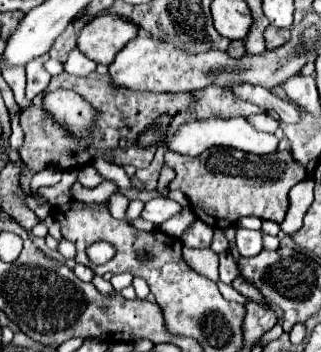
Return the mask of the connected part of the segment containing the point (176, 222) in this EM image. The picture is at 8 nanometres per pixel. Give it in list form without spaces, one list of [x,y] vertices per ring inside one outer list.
[[[184,208],[182,214],[178,214],[178,216],[170,218],[170,220],[166,220],[166,222],[160,226],[160,230],[162,230],[164,234],[170,234],[170,236],[180,238],[182,232],[184,232],[194,220],[196,220],[196,214],[194,214],[190,208]]]

